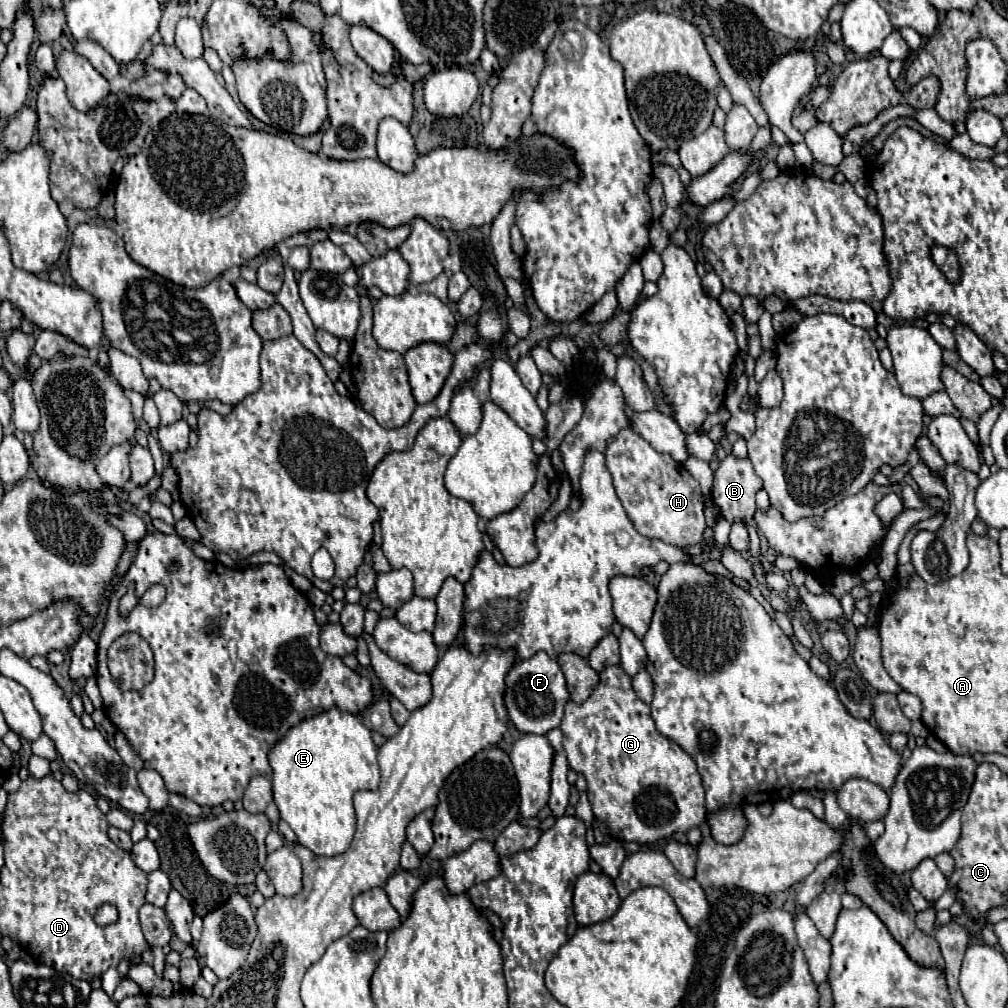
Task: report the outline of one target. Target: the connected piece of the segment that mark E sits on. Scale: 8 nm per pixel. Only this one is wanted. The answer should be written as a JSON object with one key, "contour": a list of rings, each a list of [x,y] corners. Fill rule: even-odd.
{"contour":[[[329,709],[315,717],[303,719],[299,725],[291,727],[269,751],[269,763],[273,769],[273,799],[281,811],[281,819],[293,829],[297,841],[311,849],[315,855],[339,855],[351,845],[355,833],[355,811],[353,793],[359,789],[377,789],[379,785],[379,765],[377,747],[373,745],[371,731],[363,725],[361,717],[341,709]]]}

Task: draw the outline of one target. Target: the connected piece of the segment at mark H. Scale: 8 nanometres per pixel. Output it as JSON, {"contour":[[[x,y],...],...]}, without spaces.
{"contour":[[[629,427],[621,429],[605,449],[607,469],[613,477],[613,487],[617,497],[633,523],[633,527],[651,539],[661,539],[665,543],[687,547],[695,545],[705,529],[705,515],[703,515],[703,493],[699,481],[677,463],[675,459],[665,453],[657,453],[643,437],[633,433]]]}

